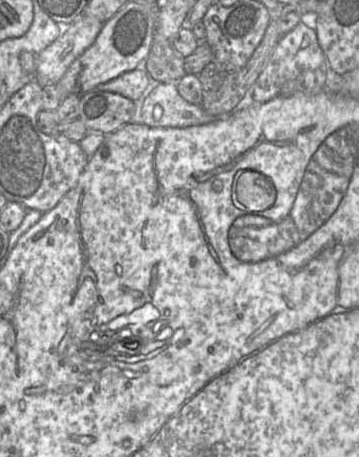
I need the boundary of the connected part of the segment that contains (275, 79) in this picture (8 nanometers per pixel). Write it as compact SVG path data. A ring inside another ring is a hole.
M299 22L279 39L251 88L250 98L253 103L265 103L275 97L314 94L324 89L328 69L328 61L317 41L316 30Z

